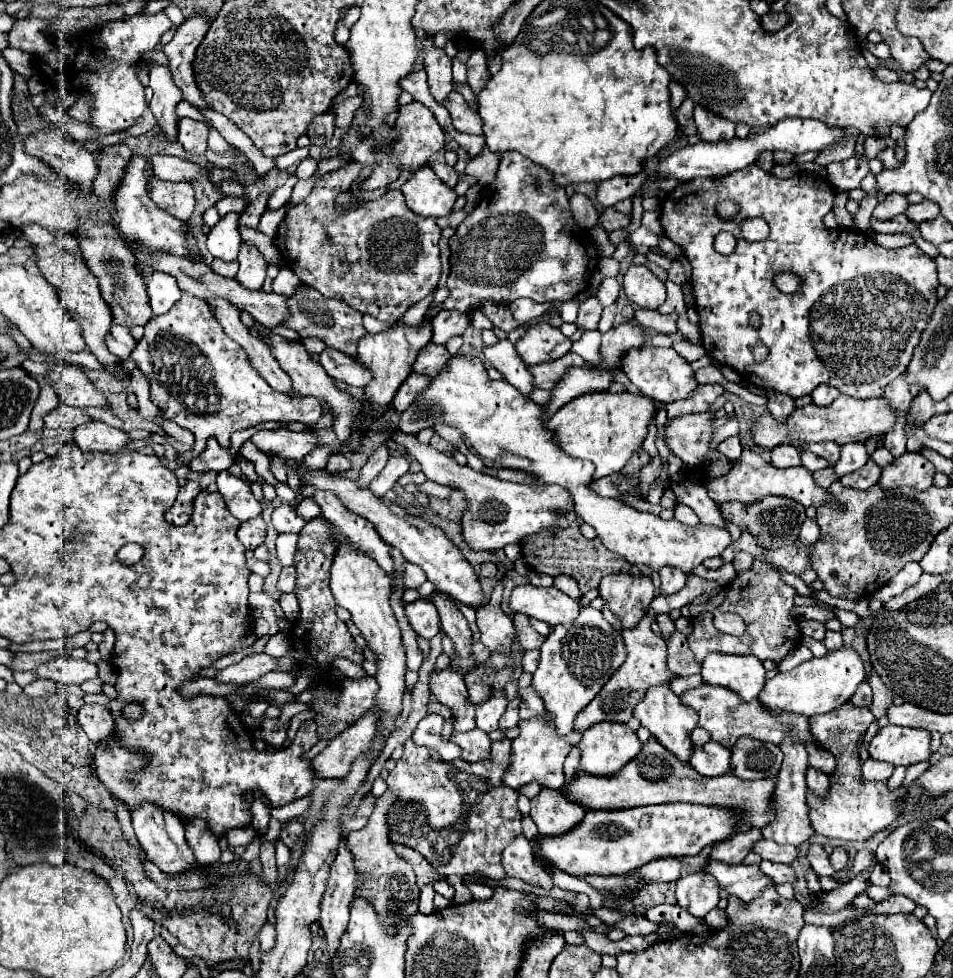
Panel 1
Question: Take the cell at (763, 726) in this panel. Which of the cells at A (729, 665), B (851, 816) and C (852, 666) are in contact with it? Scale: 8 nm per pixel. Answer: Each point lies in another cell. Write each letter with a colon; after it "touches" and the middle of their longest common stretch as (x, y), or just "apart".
A: touches (731, 690)
B: touches (811, 731)
C: touches (781, 713)

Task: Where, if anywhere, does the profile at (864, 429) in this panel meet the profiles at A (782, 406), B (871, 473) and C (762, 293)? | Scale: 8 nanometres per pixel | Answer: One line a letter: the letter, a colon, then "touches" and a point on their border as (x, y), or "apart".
A: touches (779, 419)
B: apart
C: touches (861, 398)

